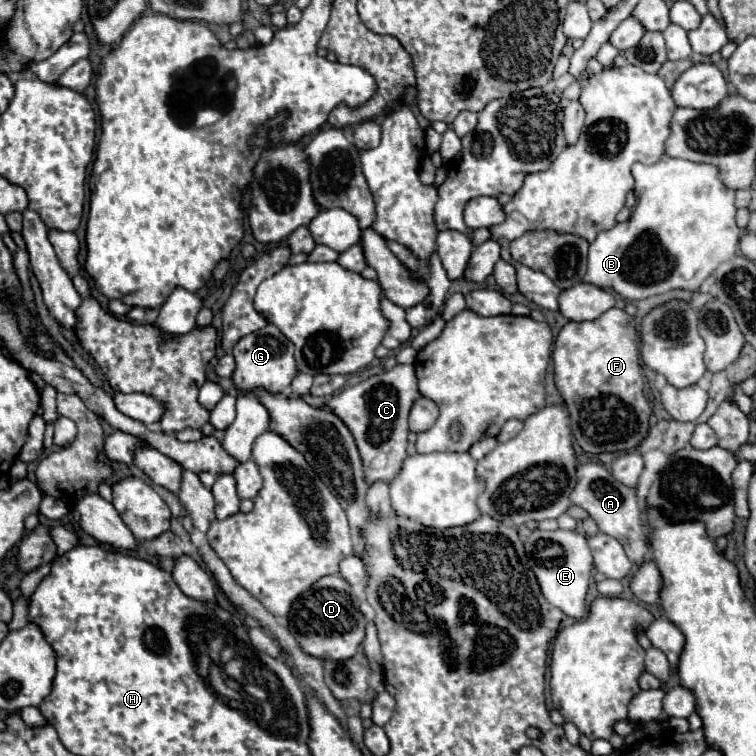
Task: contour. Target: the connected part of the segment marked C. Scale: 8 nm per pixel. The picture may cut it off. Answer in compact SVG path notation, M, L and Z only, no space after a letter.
M398 364L388 372L370 376L350 388L344 388L328 400L328 408L336 416L340 416L340 420L346 424L356 440L358 452L362 456L366 484L390 482L392 476L396 476L396 472L400 470L400 460L404 460L408 446L406 436L410 432L408 412L416 396L420 396L420 392L416 386L414 366Z

